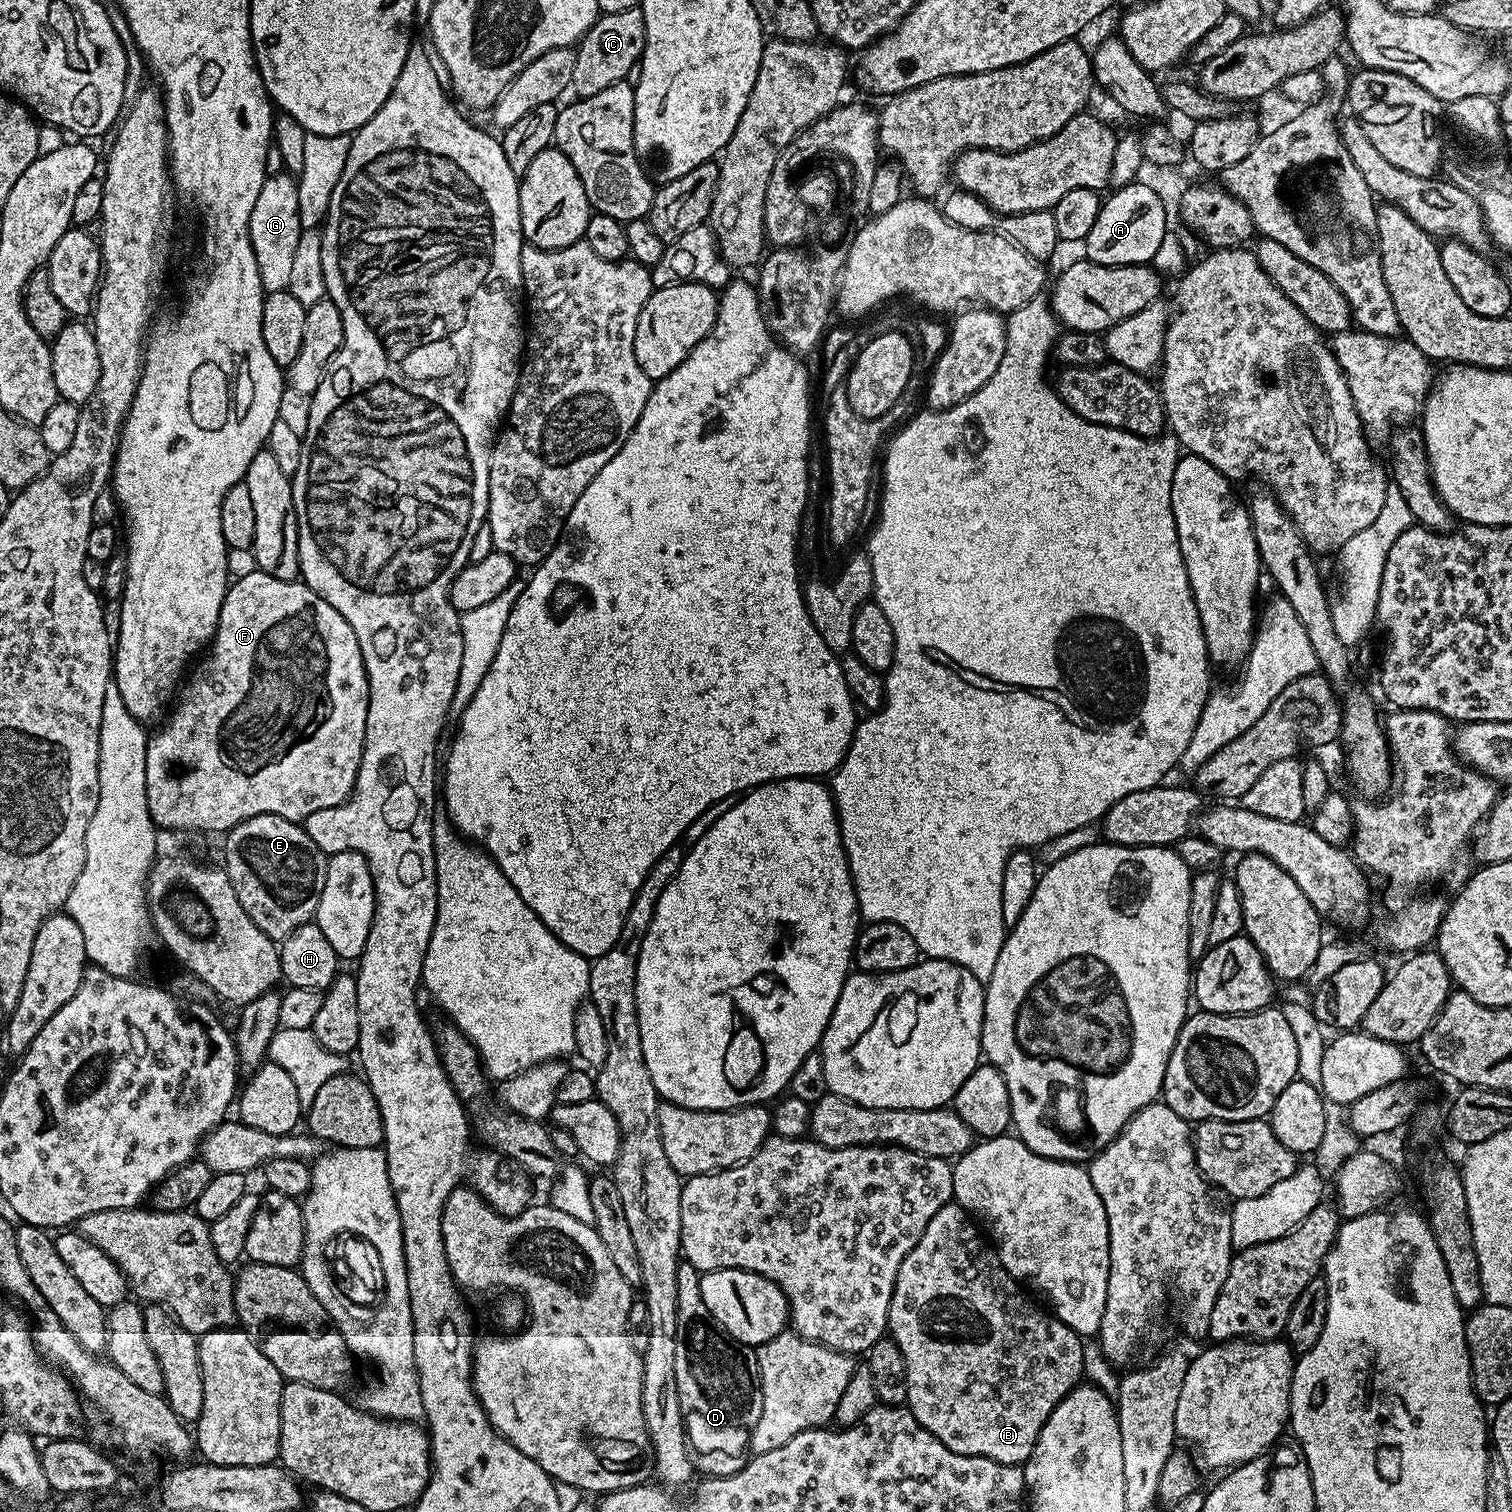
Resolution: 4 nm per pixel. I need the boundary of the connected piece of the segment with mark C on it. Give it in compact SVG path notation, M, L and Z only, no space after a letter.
M643 7L622 10L618 14L604 14L597 19L576 48L574 78L571 91L583 98L602 94L606 86L623 84L628 79L630 70L637 67L640 56L644 53L644 9Z

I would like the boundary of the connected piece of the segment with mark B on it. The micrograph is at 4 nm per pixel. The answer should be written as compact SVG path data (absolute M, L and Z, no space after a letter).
M949 1202L930 1218L926 1230L922 1230L922 1238L902 1258L902 1266L898 1266L898 1278L894 1284L894 1294L890 1300L890 1314L888 1315L887 1335L902 1350L902 1358L906 1362L906 1382L908 1383L907 1408L918 1418L918 1422L938 1442L945 1444L950 1450L954 1450L963 1456L981 1456L990 1458L999 1464L1011 1464L1022 1466L1030 1458L1030 1454L1036 1448L1038 1434L1042 1434L1042 1426L1046 1426L1046 1418L1054 1414L1058 1402L1066 1398L1081 1383L1080 1375L1084 1372L1084 1344L1085 1341L1070 1326L1066 1326L1051 1311L1035 1308L1027 1300L1025 1289L1002 1266L1002 1262L996 1256L996 1249L982 1235L981 1229L974 1223L973 1217L958 1203Z

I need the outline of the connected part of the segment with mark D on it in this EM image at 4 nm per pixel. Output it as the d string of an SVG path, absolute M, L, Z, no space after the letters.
M681 1263L678 1270L678 1350L674 1373L678 1377L678 1402L682 1406L684 1430L688 1433L691 1451L697 1457L704 1456L698 1460L699 1471L701 1468L709 1477L732 1476L744 1468L752 1431L754 1426L758 1426L758 1418L762 1418L760 1367L756 1348L751 1344L738 1342L738 1338L725 1332L718 1318L714 1318L714 1314L706 1310L702 1302L700 1277L701 1273L694 1266Z

